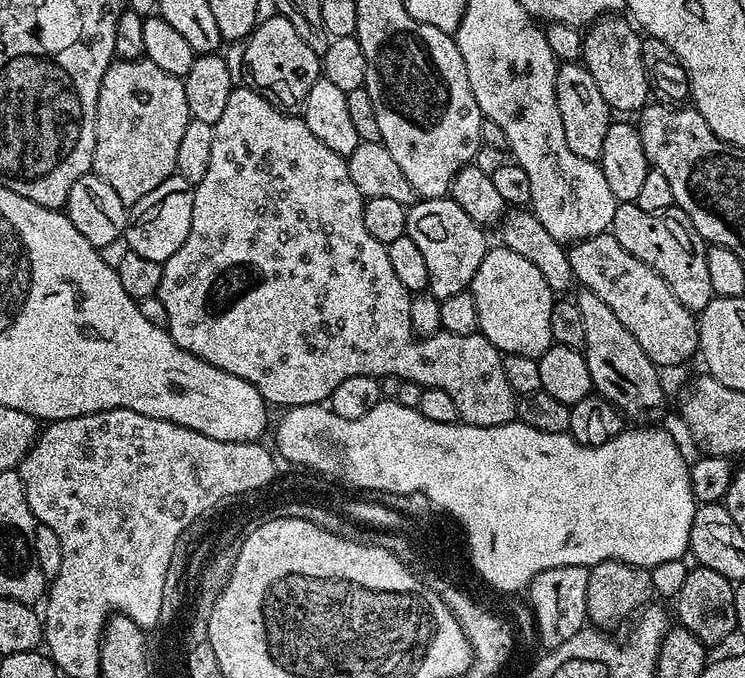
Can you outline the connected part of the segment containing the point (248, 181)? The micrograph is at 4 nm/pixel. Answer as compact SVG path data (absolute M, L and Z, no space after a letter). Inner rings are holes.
M233 87L230 99L226 101L226 114L218 118L214 125L214 147L210 149L210 167L202 182L194 186L194 218L190 218L190 234L182 246L178 246L175 254L164 261L164 273L158 293L162 306L166 306L168 315L169 336L178 348L193 352L206 363L229 372L231 376L242 378L250 382L260 391L261 396L269 405L284 404L324 404L331 397L334 390L338 390L341 382L351 376L396 376L397 381L409 380L420 385L421 388L437 388L446 390L450 398L454 398L454 406L458 406L460 420L466 424L473 424L479 428L486 426L502 426L516 420L515 390L506 382L504 356L499 348L495 348L479 331L470 334L454 334L443 330L436 330L433 336L425 340L415 340L412 337L412 300L413 293L398 282L394 270L390 266L388 246L378 242L370 230L366 230L364 221L365 197L354 186L350 178L348 161L343 156L334 154L330 146L322 146L314 134L310 134L310 126L296 114L289 114L281 110L269 97L261 94L255 87Z

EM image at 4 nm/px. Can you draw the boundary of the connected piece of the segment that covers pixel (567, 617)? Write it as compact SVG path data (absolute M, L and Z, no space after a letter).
M582 564L570 566L554 566L542 570L527 586L527 603L530 605L532 618L535 621L535 635L551 650L562 646L574 634L578 634L585 627L586 618L590 613L586 606L586 586L588 585L588 568Z

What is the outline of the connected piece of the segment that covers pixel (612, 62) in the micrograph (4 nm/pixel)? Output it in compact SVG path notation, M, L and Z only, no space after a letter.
M620 14L601 15L600 19L583 33L582 60L588 69L590 78L594 78L598 91L602 93L602 98L608 103L609 109L613 113L632 112L636 114L645 104L649 103L650 72L646 64L644 68L644 48L640 45L641 33L622 17L623 15Z

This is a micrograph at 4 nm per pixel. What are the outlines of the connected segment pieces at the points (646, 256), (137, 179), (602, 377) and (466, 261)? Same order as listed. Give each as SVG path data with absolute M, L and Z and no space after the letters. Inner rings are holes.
M635 202L617 203L610 235L638 262L646 262L670 286L674 298L694 314L699 314L714 298L710 286L710 270L706 267L705 245L695 231L679 215L642 210Z
M147 58L117 59L106 70L98 94L92 172L100 176L102 182L106 182L106 186L118 194L118 198L122 198L124 205L136 204L138 198L146 198L154 186L162 186L162 182L166 182L166 178L176 172L178 142L182 142L182 133L189 119L186 90L181 77L158 70L158 66L154 66Z
M581 287L579 291L574 297L574 303L586 330L582 351L590 366L590 378L595 391L624 414L658 407L664 400L664 388L660 385L661 369L638 346L630 330L626 330L626 326L618 322L614 310L610 310L610 306L606 306L606 302L598 298L598 294L586 287Z
M420 198L416 203L408 208L408 217L406 218L408 231L406 235L418 245L418 251L423 255L426 261L426 270L430 281L430 292L436 295L437 301L450 298L450 294L458 294L465 291L471 285L474 274L478 266L482 266L482 258L488 253L490 241L484 237L485 229L462 210L451 198Z

